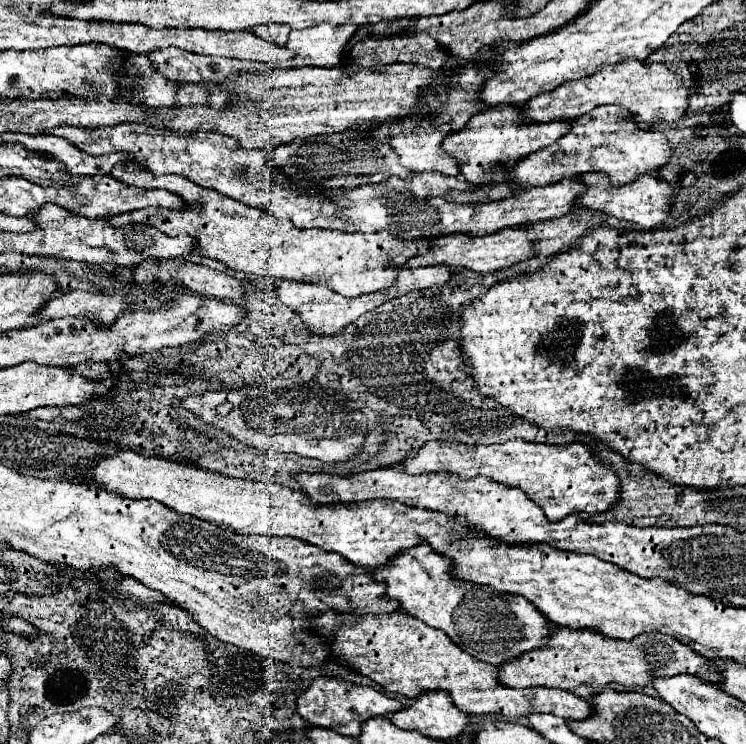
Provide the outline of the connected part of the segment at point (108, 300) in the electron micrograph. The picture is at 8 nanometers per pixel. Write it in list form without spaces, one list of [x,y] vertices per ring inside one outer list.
[[[66,292],[52,300],[48,300],[36,316],[40,322],[50,322],[56,318],[86,318],[96,326],[112,324],[126,310],[124,296],[108,296],[108,294],[92,294],[92,292]]]

